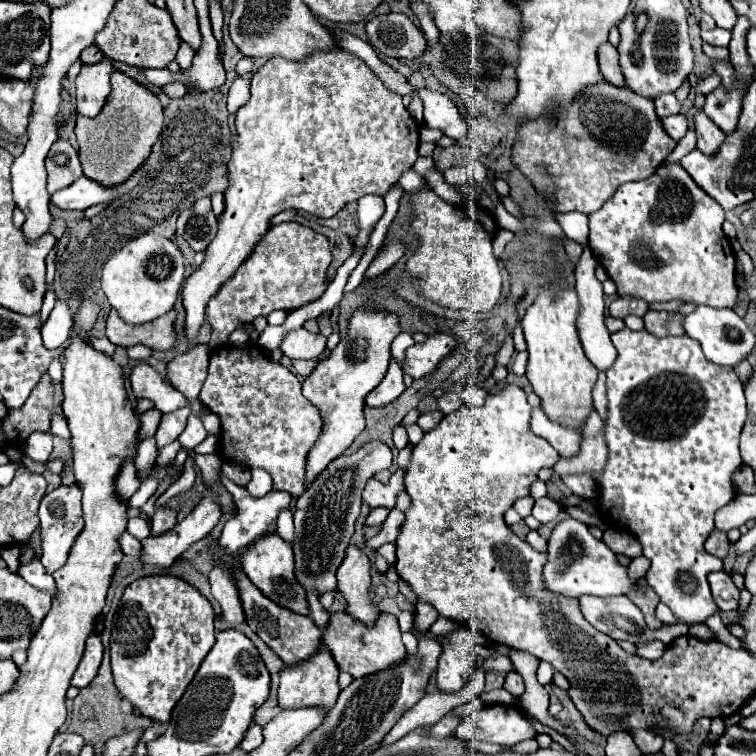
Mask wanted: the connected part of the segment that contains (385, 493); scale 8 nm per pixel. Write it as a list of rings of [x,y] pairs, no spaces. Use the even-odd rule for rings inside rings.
[[[398,469],[390,478],[388,484],[378,482],[378,480],[370,480],[362,492],[364,502],[370,508],[388,508],[392,510],[396,506],[396,497],[399,492],[405,489],[404,485],[405,471]]]

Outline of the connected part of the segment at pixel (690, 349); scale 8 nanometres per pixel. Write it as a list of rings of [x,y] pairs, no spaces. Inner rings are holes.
[[[622,328],[620,332],[612,334],[612,342],[618,350],[618,358],[612,364],[612,368],[608,370],[608,380],[606,380],[606,388],[608,388],[608,420],[604,424],[604,434],[606,434],[606,442],[608,442],[608,464],[604,468],[604,472],[600,476],[594,476],[598,488],[600,488],[600,510],[606,516],[608,522],[616,522],[618,526],[630,530],[634,536],[640,538],[642,546],[644,546],[644,556],[650,558],[652,566],[650,572],[646,574],[648,584],[654,588],[654,592],[660,596],[660,602],[664,602],[672,614],[678,618],[680,624],[692,626],[692,624],[704,624],[712,614],[718,612],[718,606],[710,594],[710,586],[708,586],[708,572],[712,570],[720,570],[722,568],[722,560],[716,556],[710,556],[704,550],[704,542],[710,536],[710,532],[714,530],[714,514],[718,508],[726,506],[732,498],[734,498],[734,488],[732,488],[732,474],[736,472],[736,468],[742,464],[740,458],[740,450],[738,450],[738,442],[740,442],[740,430],[744,426],[746,420],[746,398],[744,398],[744,390],[742,384],[736,376],[736,372],[732,372],[730,368],[720,368],[712,362],[708,362],[702,354],[702,348],[698,344],[698,340],[692,340],[688,336],[666,336],[666,338],[658,338],[646,330],[634,332],[630,328]]]

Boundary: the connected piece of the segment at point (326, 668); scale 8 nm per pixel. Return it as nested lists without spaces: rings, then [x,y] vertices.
[[[322,648],[322,652],[316,652],[310,660],[298,664],[298,666],[290,666],[284,672],[280,672],[280,688],[278,688],[278,706],[284,710],[292,710],[292,708],[322,708],[324,712],[328,712],[340,694],[340,686],[338,686],[338,666],[334,664],[334,658],[330,656],[330,652],[326,648]]]

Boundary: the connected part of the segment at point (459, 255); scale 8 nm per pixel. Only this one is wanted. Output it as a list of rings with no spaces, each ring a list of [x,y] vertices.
[[[432,190],[414,194],[412,206],[416,214],[412,230],[418,234],[420,246],[408,260],[406,268],[416,278],[416,290],[426,298],[454,310],[492,310],[502,290],[502,274],[492,252],[492,240],[496,234],[492,214],[474,202],[462,208],[452,206]]]

